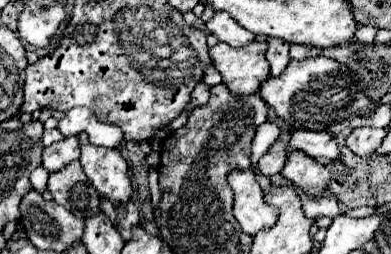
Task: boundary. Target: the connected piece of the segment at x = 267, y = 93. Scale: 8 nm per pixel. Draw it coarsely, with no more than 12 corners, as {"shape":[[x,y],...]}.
{"shape":[[291,60],[259,94],[291,128],[327,130],[373,108],[361,74]]}

